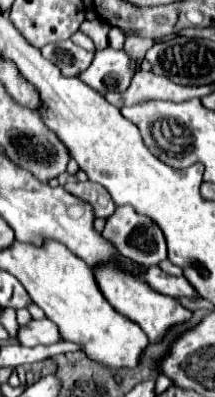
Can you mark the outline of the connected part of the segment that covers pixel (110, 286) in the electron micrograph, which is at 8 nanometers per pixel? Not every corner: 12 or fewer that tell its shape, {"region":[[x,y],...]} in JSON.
{"region":[[111,264],[95,278],[107,302],[151,344],[191,310]]}

